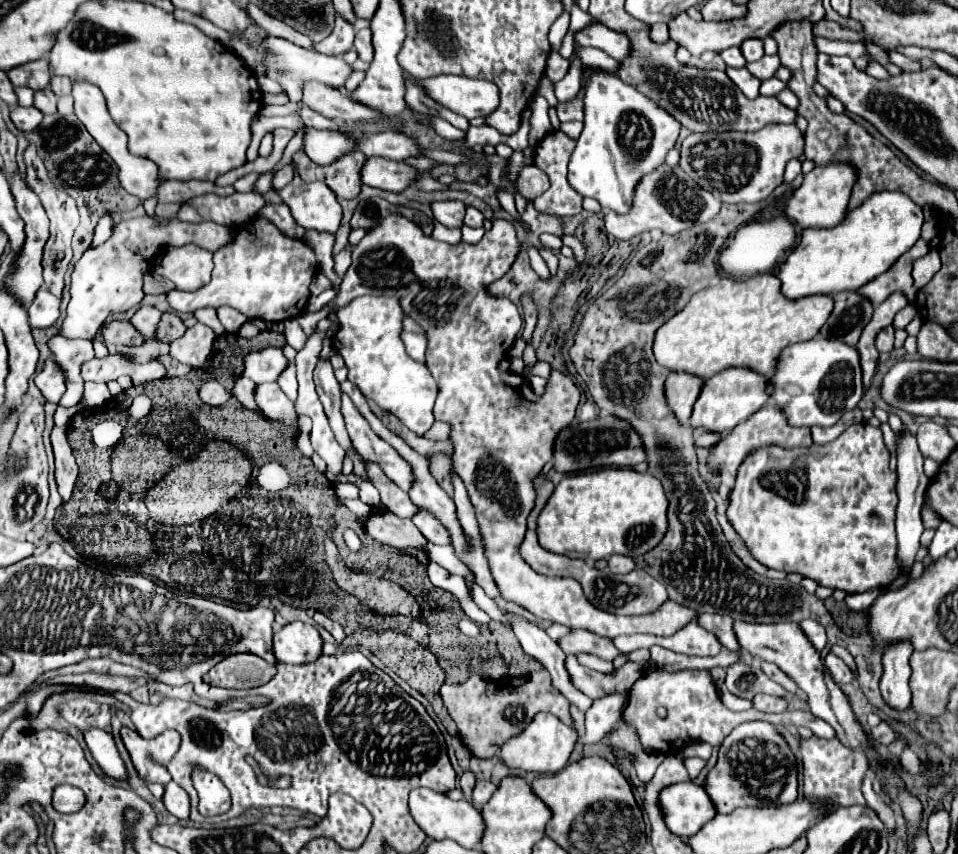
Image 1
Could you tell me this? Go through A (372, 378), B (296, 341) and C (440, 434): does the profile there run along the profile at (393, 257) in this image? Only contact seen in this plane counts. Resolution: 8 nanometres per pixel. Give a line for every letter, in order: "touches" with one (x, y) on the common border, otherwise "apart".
A: touches (375, 296)
B: touches (301, 328)
C: touches (447, 424)

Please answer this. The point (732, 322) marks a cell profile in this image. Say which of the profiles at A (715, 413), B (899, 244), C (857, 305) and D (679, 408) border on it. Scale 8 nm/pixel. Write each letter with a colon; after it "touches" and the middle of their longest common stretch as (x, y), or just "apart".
A: touches (740, 367)
B: touches (800, 298)
C: touches (827, 317)
D: touches (687, 374)

